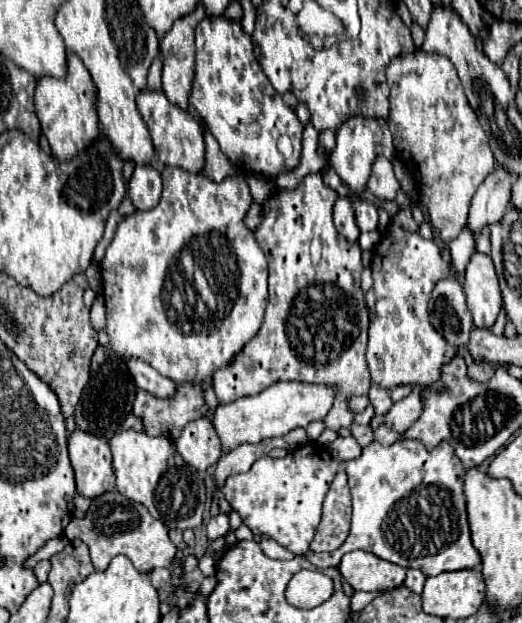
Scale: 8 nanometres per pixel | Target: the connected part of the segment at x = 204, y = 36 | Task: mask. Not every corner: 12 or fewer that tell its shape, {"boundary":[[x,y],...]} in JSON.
{"boundary":[[240,24],[195,29],[190,104],[234,166],[276,180],[304,126]]}

